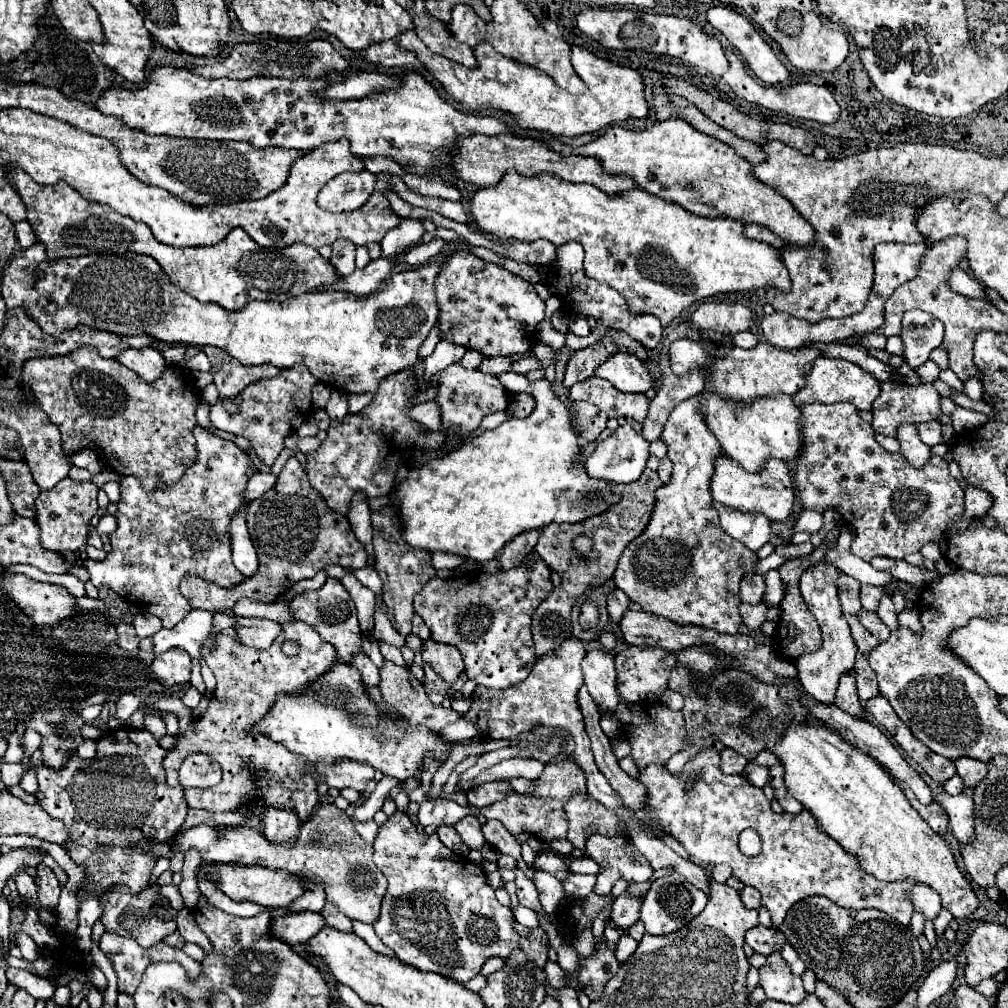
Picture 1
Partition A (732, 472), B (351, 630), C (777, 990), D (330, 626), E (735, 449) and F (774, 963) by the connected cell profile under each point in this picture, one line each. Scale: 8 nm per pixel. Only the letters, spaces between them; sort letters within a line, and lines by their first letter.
A
B D
C F
E

